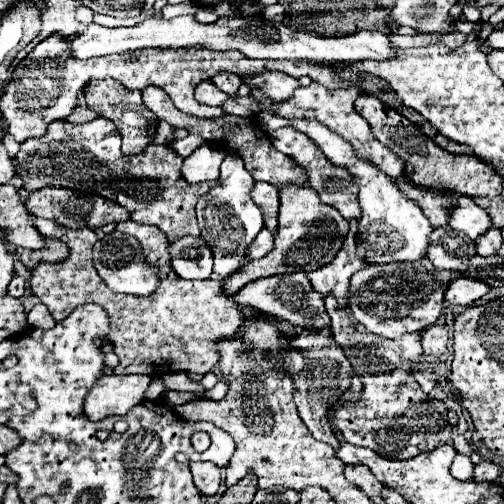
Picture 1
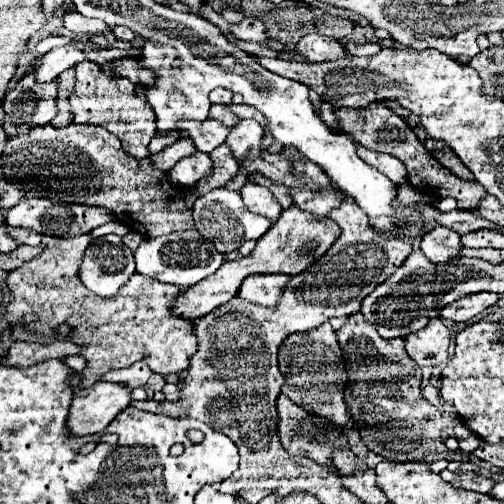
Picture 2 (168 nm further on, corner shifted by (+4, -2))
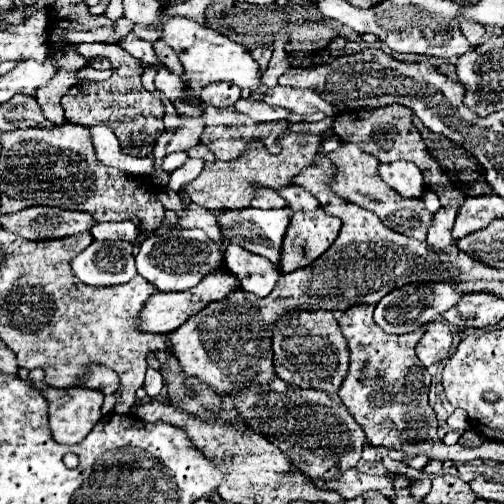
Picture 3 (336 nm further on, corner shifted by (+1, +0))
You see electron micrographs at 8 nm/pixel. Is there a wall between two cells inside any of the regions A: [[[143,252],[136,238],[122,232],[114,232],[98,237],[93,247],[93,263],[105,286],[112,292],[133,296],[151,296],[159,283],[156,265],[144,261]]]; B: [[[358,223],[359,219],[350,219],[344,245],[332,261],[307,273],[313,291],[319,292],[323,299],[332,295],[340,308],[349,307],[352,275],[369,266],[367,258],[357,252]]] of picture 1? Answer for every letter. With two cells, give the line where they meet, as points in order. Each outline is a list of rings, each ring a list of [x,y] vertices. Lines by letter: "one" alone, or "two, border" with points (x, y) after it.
A: one
B: one

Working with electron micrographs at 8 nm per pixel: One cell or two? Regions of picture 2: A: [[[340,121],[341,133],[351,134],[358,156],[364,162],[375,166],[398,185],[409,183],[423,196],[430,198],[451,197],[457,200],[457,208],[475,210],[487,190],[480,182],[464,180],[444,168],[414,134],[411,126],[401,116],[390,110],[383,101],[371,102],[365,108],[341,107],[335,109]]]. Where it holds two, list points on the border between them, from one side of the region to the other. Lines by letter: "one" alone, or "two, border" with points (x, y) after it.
A: two, border (354, 141), (361, 143), (368, 149), (382, 151), (397, 157), (406, 168), (408, 182)

